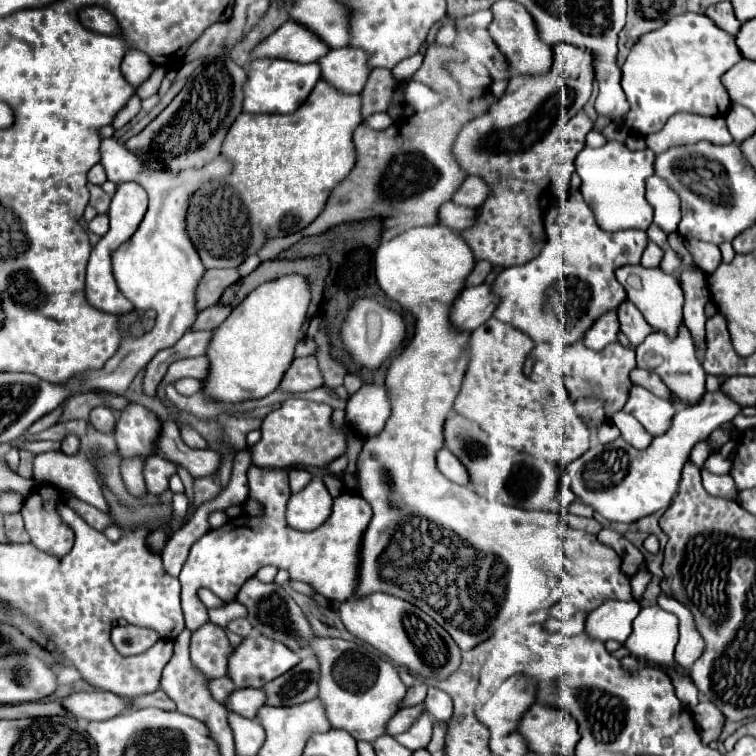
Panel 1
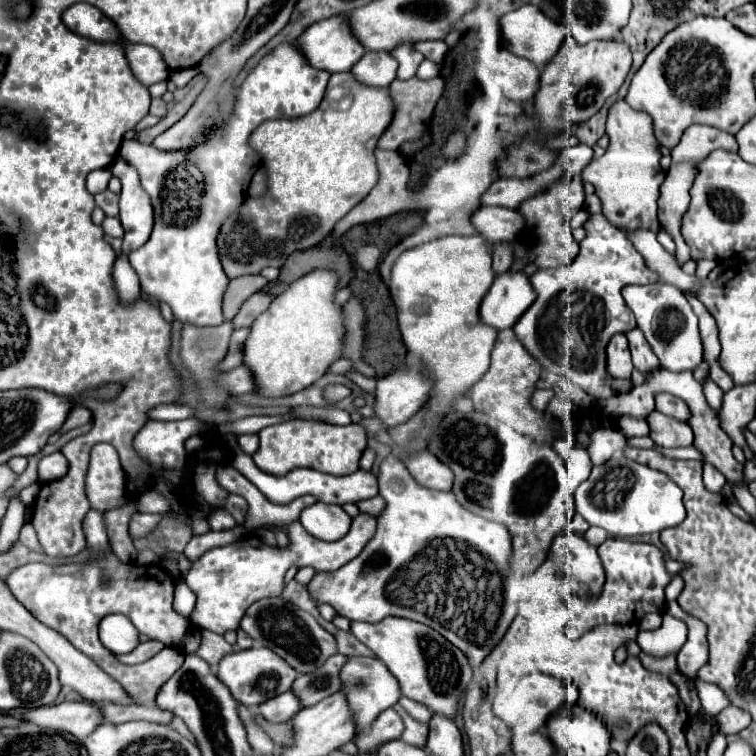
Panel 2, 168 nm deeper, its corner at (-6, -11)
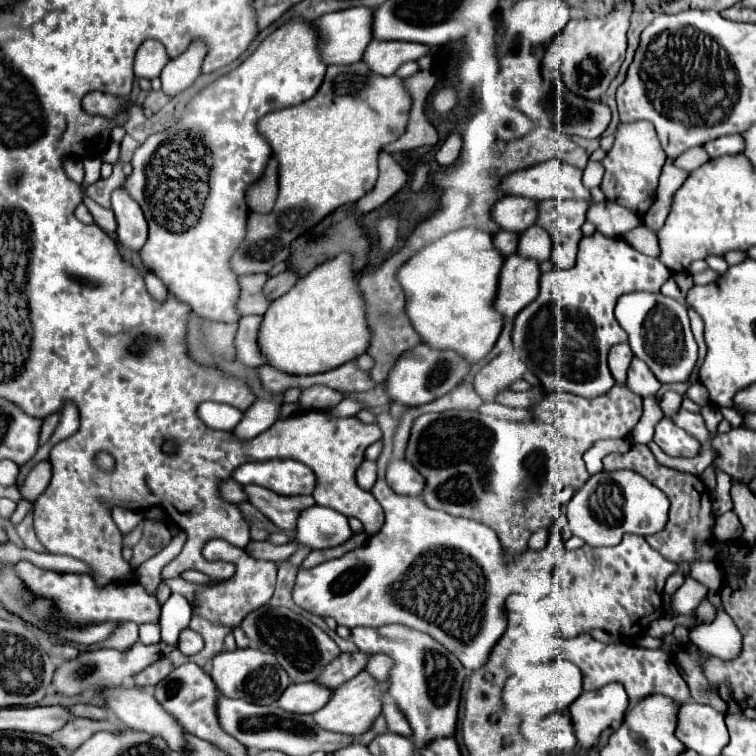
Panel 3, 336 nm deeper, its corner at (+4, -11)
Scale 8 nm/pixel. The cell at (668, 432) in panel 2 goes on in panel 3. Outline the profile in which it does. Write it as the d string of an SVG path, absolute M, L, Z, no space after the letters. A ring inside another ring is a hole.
M664 417L656 425L654 441L662 447L664 453L668 453L672 457L692 457L692 455L700 453L700 443L692 435L688 435L684 429L676 427L672 423L672 419L668 419L668 417Z

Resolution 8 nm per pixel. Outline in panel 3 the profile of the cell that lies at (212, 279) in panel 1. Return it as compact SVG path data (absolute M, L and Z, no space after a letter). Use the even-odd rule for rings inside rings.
M266 273L256 275L242 275L240 277L240 301L238 311L240 315L264 315L270 301L264 295L264 283L268 281Z

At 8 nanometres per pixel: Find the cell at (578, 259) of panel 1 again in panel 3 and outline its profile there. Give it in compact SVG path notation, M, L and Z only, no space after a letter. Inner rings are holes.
M600 233L584 237L580 241L578 259L572 269L566 271L550 271L540 277L540 293L538 297L526 305L514 319L512 341L518 357L528 365L528 369L544 381L544 387L550 391L566 391L580 397L598 397L604 395L616 381L612 381L612 373L608 369L608 351L610 347L626 341L626 331L618 325L614 317L614 307L620 295L632 291L650 291L658 293L660 287L670 277L670 271L654 257L646 257L632 249L622 239L610 239Z

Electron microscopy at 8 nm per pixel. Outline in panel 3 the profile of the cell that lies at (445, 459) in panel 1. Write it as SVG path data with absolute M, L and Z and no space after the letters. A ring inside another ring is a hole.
M392 459L392 463L388 465L386 481L398 495L414 497L420 495L420 491L424 489L424 477L418 471L414 471L412 463L408 461Z

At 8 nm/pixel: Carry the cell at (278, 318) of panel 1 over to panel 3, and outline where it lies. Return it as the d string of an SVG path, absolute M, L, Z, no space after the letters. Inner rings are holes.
M340 253L304 275L286 295L272 301L258 335L260 351L272 367L292 375L312 375L340 367L366 353L372 333L352 261L350 253Z

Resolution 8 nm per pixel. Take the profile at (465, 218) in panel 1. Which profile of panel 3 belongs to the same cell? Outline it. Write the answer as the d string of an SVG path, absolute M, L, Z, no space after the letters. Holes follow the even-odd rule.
M506 195L492 207L492 219L504 229L504 231L526 231L530 225L536 223L536 207L538 201Z

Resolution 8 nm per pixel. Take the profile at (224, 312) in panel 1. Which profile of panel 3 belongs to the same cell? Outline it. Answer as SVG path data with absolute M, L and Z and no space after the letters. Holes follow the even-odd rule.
M286 271L286 273L280 273L280 275L274 275L268 279L268 283L264 285L264 293L268 295L270 301L278 299L280 295L284 295L288 289L294 287L294 283L298 281L298 275L294 271Z

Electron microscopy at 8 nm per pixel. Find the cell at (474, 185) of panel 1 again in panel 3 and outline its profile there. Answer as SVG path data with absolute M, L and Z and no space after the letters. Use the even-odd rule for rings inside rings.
M556 159L508 175L500 189L506 195L522 195L538 201L582 199L590 203L590 191L582 185L582 171Z

